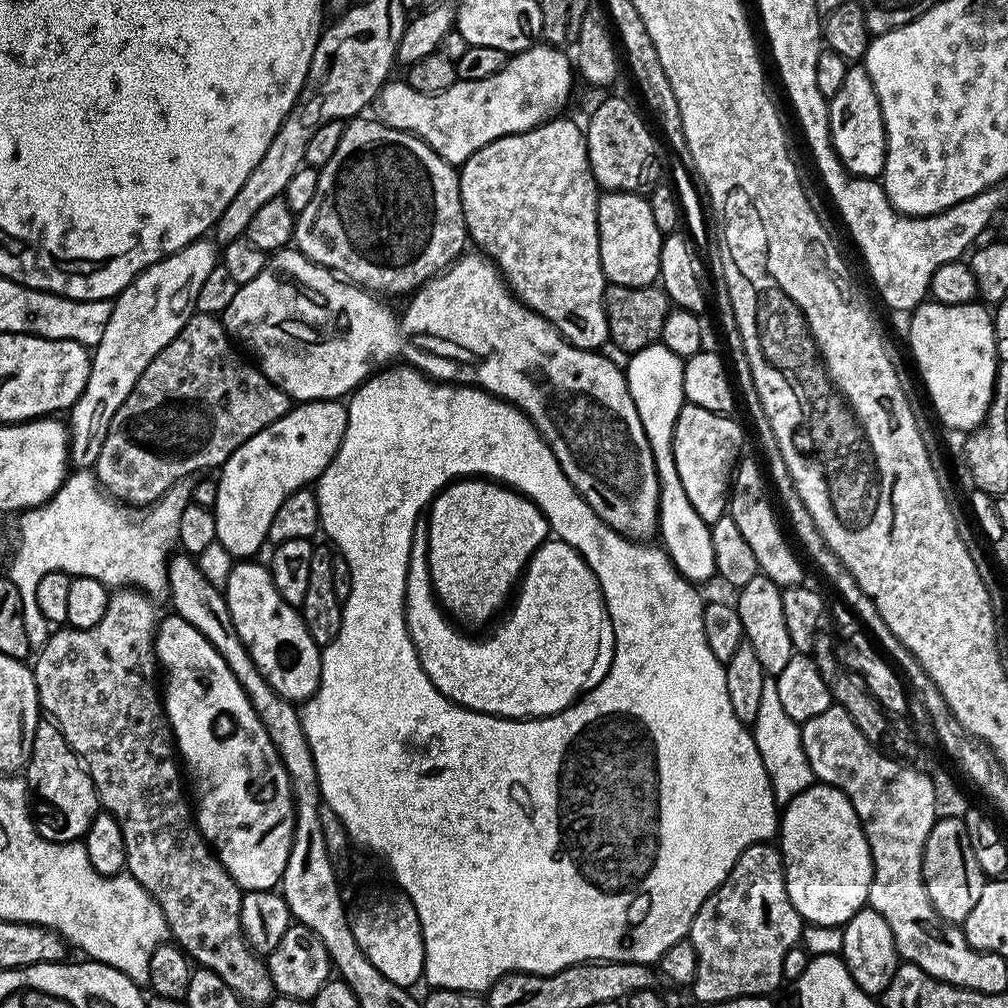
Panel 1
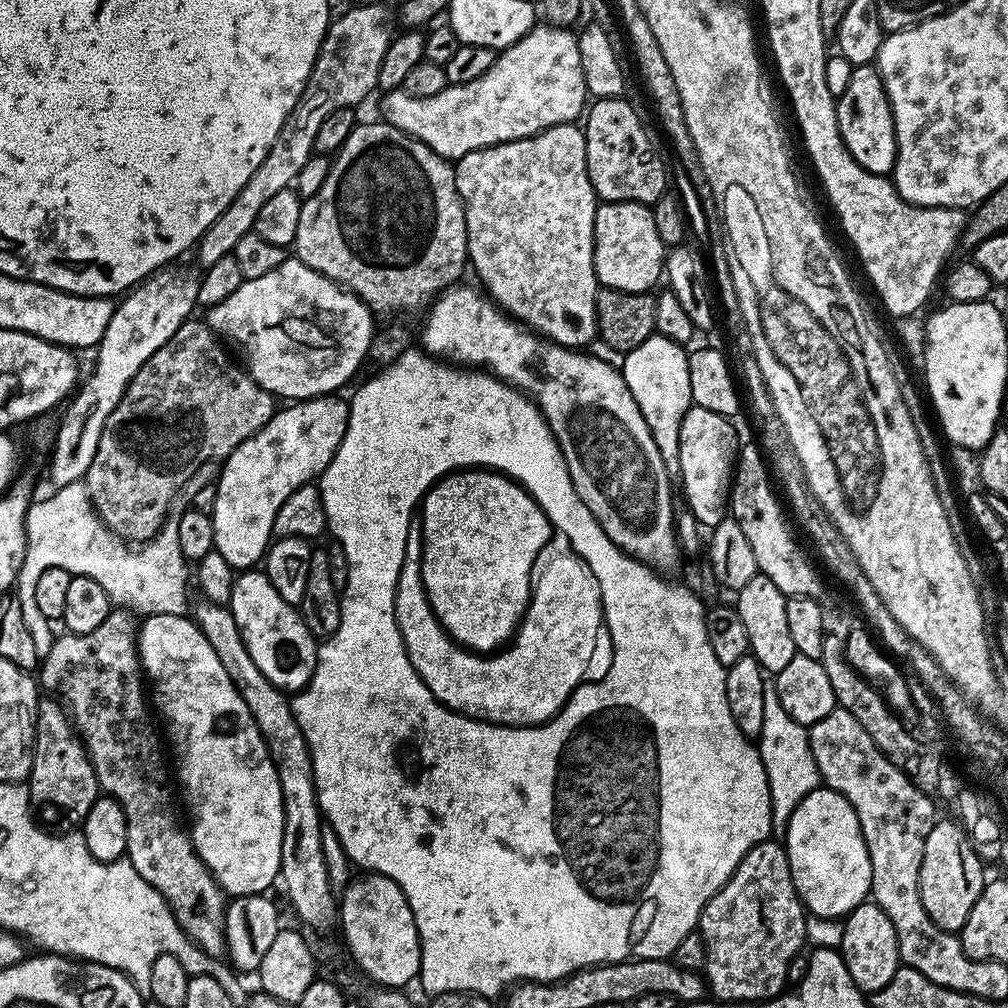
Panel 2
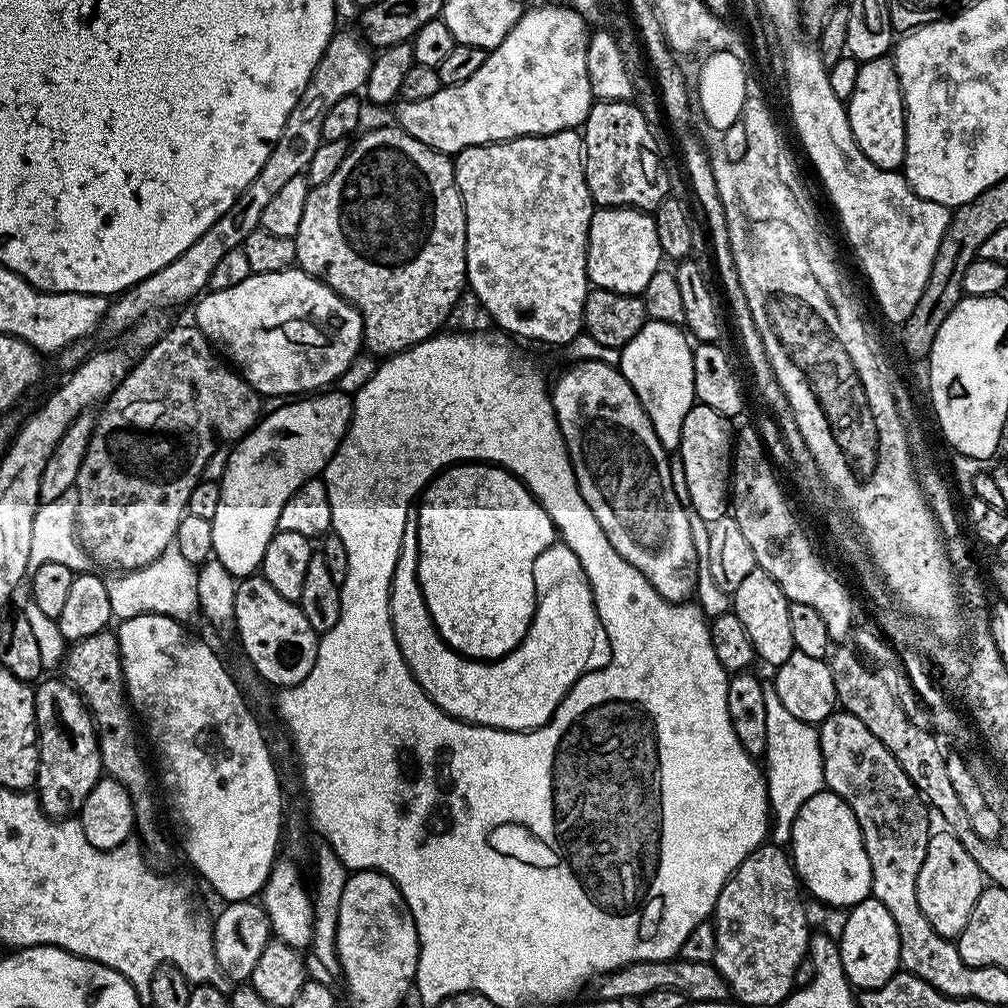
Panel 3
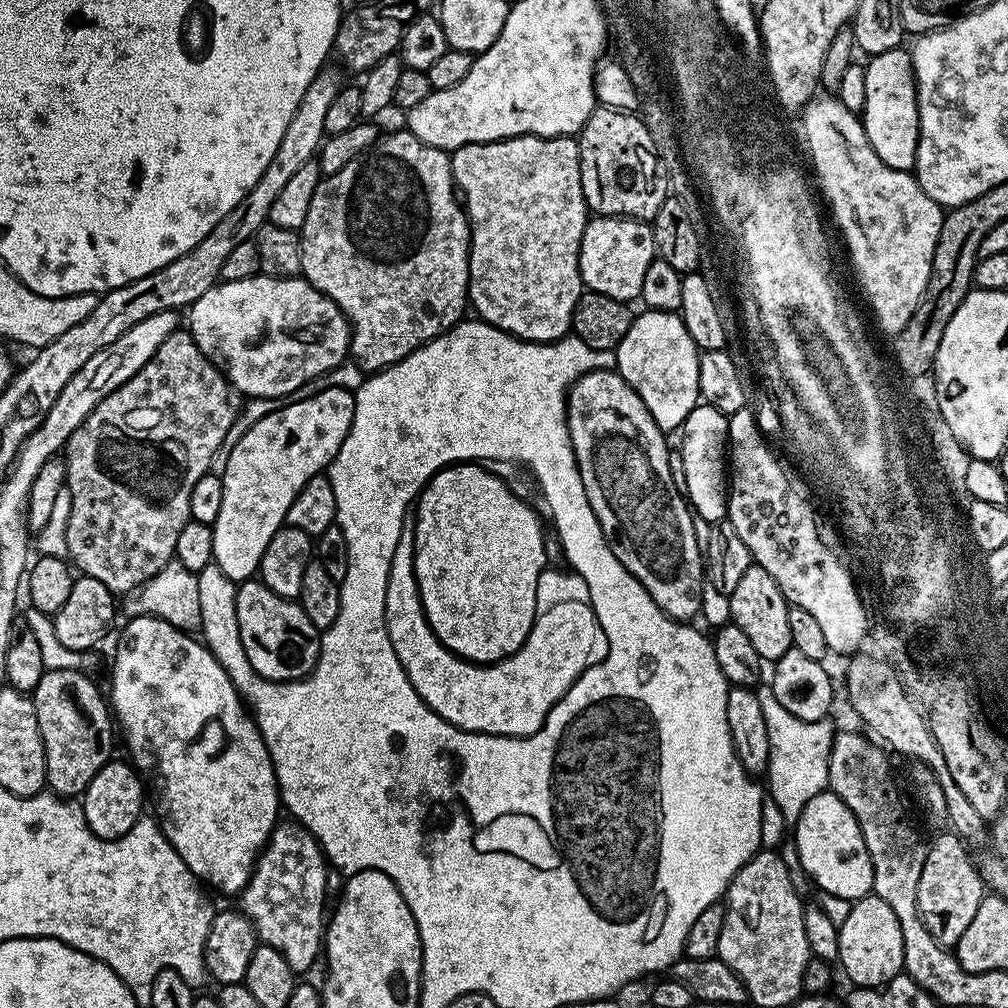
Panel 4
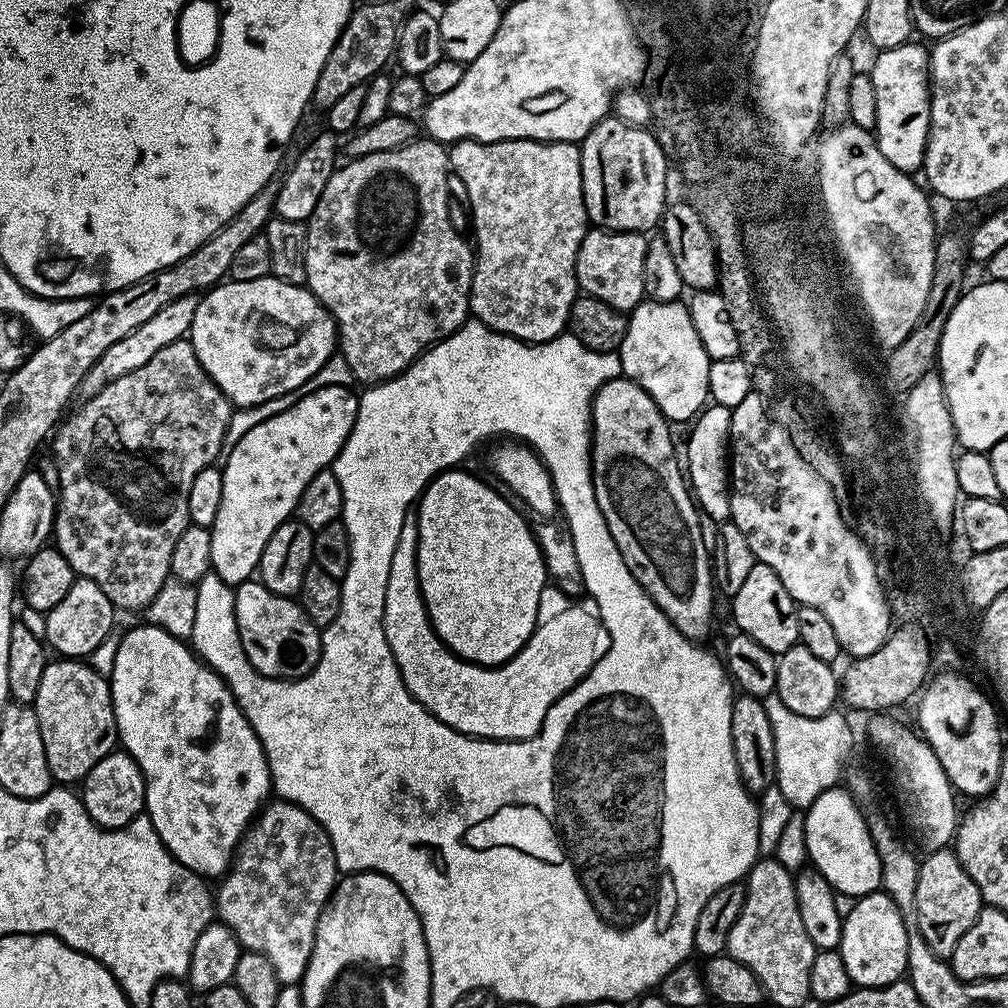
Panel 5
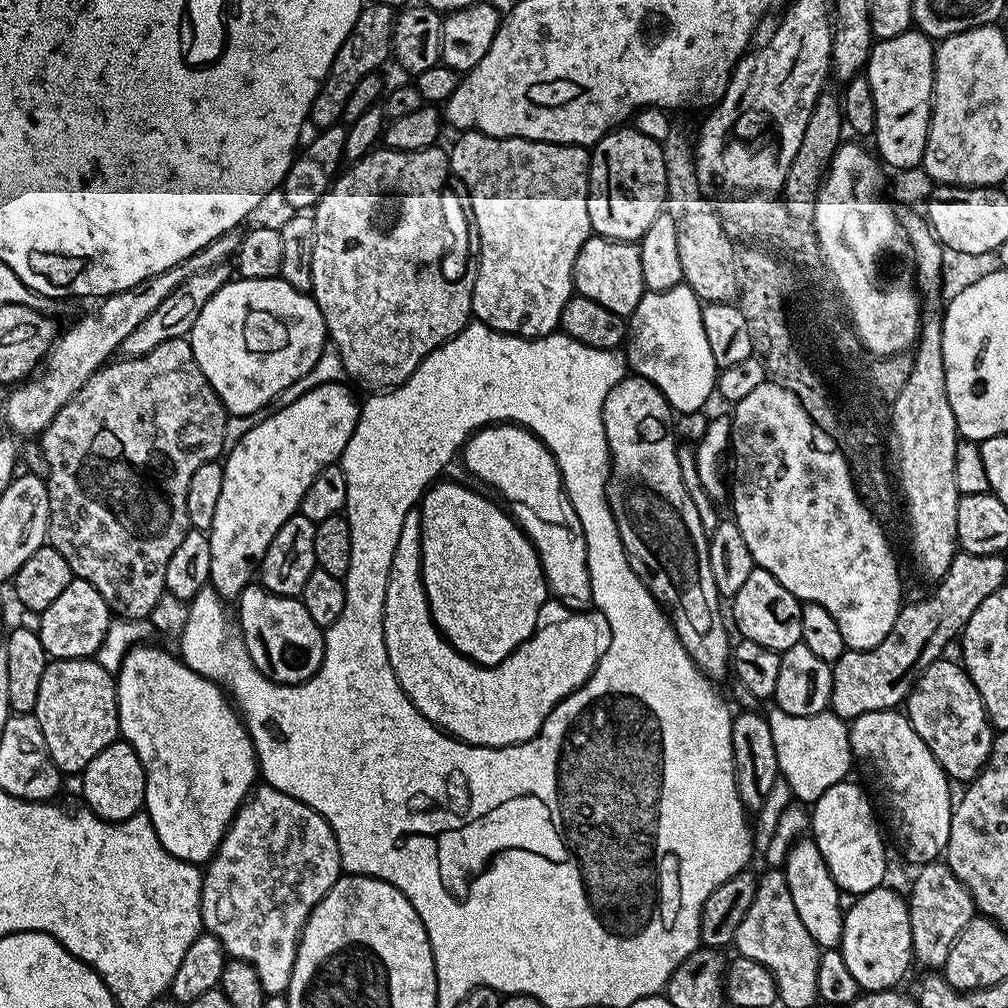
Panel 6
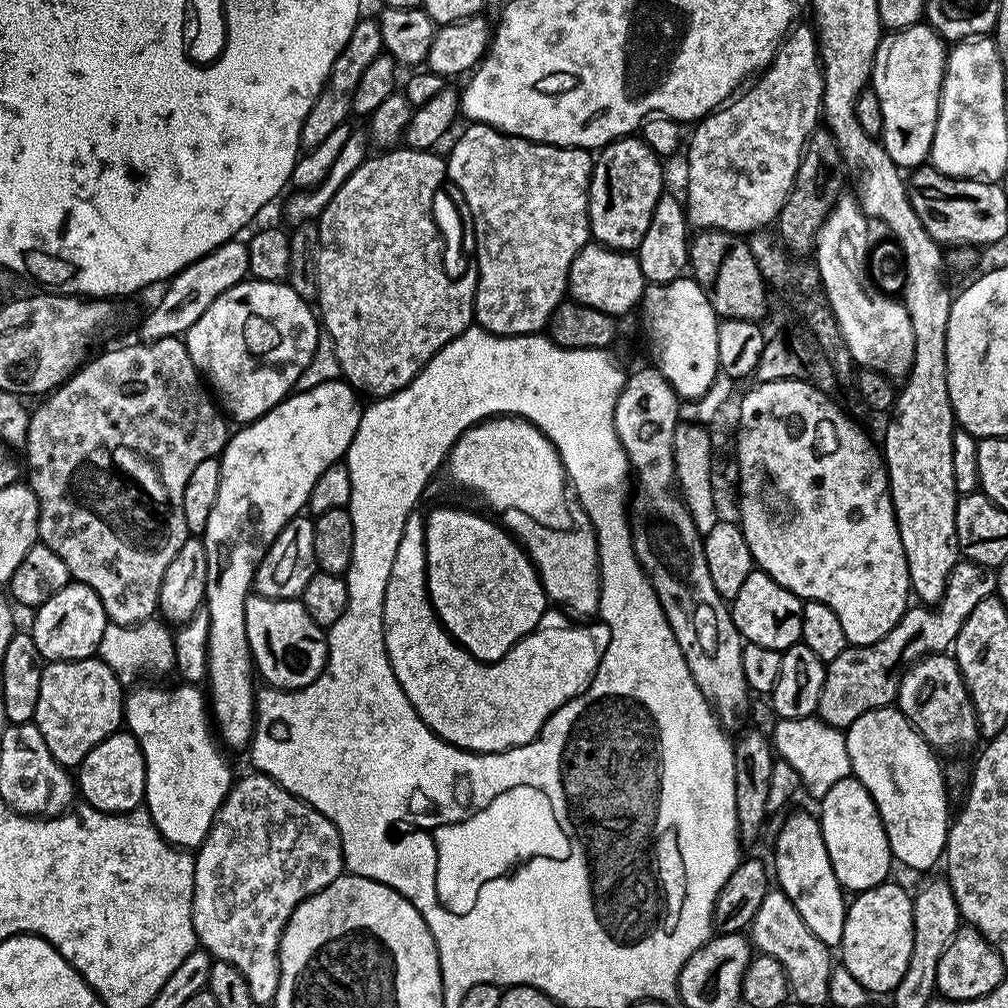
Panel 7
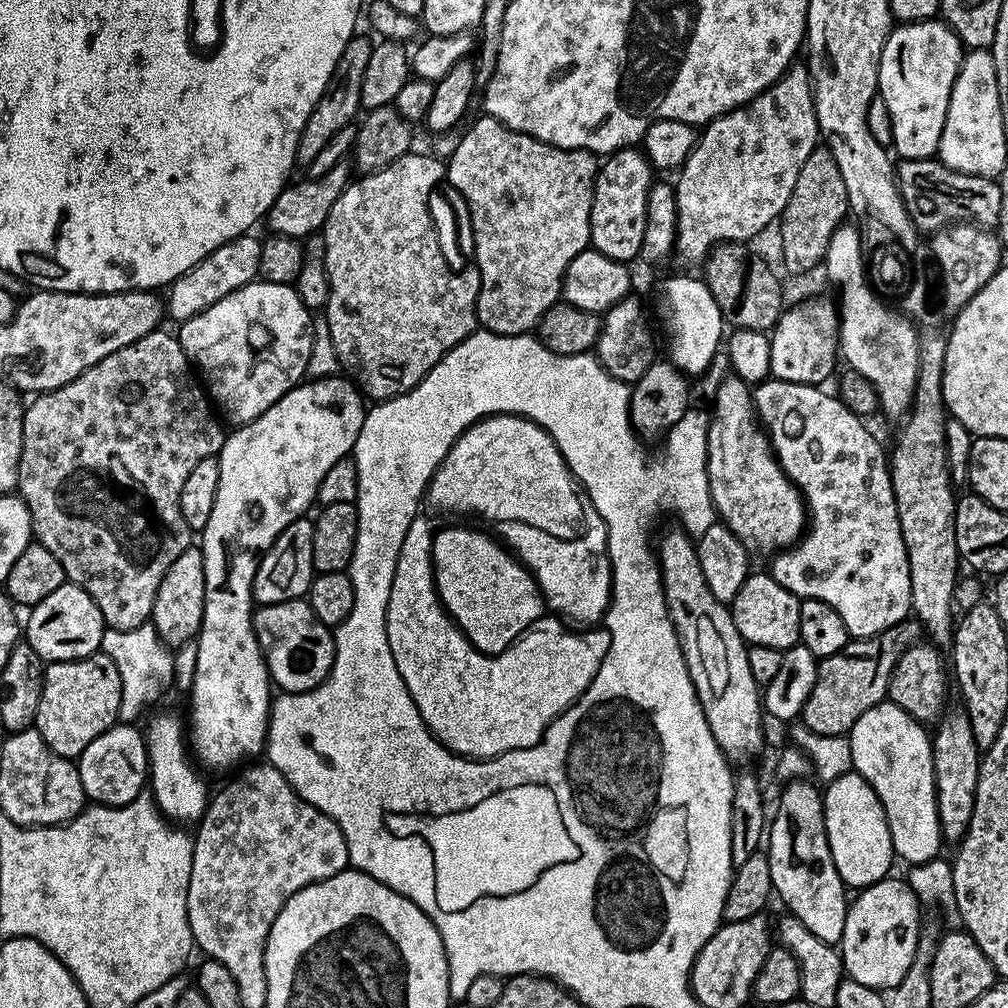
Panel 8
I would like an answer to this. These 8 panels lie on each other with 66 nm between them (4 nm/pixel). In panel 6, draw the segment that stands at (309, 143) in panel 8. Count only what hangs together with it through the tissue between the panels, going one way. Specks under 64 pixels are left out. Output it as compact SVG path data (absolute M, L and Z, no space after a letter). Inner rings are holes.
M379 2L365 3L360 9L358 18L338 54L334 54L334 62L330 62L330 70L320 83L318 94L308 111L308 119L313 129L329 128L344 120L344 107L350 102L350 94L362 82L362 78L373 75L389 59L392 52L392 32L395 29L397 13L390 6L382 6Z

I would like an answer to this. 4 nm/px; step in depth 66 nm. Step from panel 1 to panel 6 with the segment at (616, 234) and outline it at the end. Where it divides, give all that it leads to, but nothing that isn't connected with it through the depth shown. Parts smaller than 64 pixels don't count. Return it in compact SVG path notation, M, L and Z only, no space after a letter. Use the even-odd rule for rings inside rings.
M595 234L589 236L588 241L578 250L578 258L574 258L572 287L575 295L590 298L590 302L598 302L619 316L631 317L646 291L642 282L639 243L612 241Z

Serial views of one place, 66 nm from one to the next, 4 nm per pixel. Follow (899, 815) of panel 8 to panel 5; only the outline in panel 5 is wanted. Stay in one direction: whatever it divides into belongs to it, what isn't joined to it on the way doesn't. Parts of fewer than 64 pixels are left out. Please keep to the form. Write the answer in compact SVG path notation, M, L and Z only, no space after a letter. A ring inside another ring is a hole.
M876 714L871 717L868 724L868 736L876 743L878 751L884 755L884 760L888 763L888 768L892 771L892 780L896 783L896 792L900 795L900 808L904 811L904 820L908 823L910 831L916 835L918 843L924 850L935 850L937 848L947 848L953 843L958 823L958 811L956 812L957 793L954 791L951 782L946 778L946 770L942 770L942 762L930 750L930 746L925 742L924 737L913 734L903 728L896 720L891 720L891 715Z

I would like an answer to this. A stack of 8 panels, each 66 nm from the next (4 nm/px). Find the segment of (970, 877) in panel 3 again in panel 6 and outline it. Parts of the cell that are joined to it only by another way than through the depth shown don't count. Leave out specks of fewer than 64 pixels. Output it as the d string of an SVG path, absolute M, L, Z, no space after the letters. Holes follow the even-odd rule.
M933 862L923 865L919 869L916 881L912 884L912 893L907 893L908 913L910 914L910 934L912 935L912 955L917 965L928 968L924 970L943 969L946 958L950 958L950 946L962 934L962 930L972 921L974 905L966 886L958 882L954 870L948 868L947 863Z

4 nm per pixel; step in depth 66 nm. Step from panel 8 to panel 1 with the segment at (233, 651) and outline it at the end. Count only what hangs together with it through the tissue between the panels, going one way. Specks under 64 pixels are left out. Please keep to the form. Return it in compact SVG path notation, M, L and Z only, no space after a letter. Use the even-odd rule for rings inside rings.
M306 400L289 407L282 418L270 422L254 438L242 442L234 454L219 469L220 476L216 480L216 539L219 544L234 558L252 558L268 540L270 522L274 522L274 514L278 514L278 506L290 498L299 488L307 488L319 481L320 475L330 466L334 454L342 446L342 438L348 425L348 405L340 400Z

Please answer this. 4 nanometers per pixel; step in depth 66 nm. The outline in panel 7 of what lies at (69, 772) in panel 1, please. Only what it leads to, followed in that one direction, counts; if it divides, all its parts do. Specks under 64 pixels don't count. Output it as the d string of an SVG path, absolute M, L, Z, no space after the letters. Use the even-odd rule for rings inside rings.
M99 658L53 660L44 665L34 723L42 738L46 738L50 754L54 754L59 764L72 770L94 750L94 746L98 746L98 742L121 731L125 699L125 685L106 661Z

